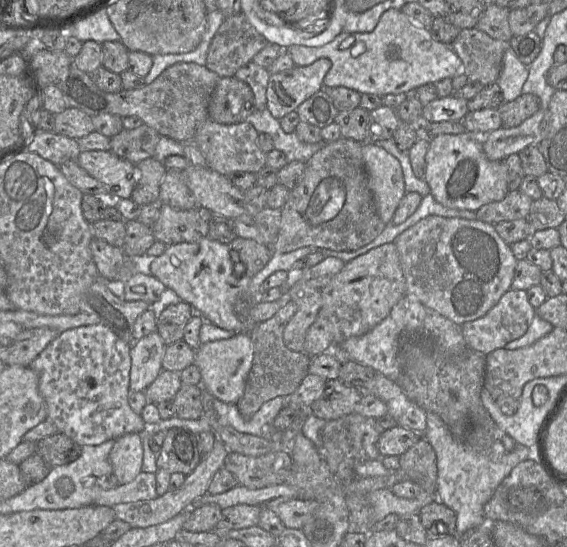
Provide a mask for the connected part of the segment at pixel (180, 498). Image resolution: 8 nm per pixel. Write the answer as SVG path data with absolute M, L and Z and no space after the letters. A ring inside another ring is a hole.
M221 441L215 443L208 455L203 457L197 467L186 476L183 484L174 491L168 491L162 496L151 500L123 503L113 506L117 520L128 523L132 528L144 528L168 521L188 508L196 499L207 493L213 475L224 466L224 460L229 453Z

